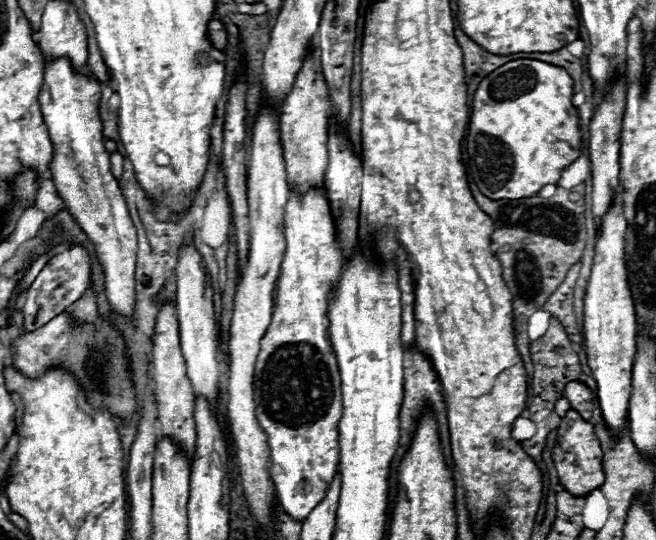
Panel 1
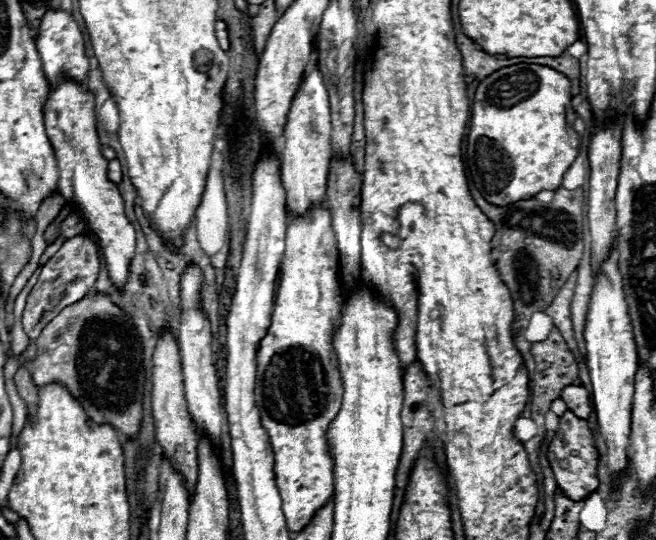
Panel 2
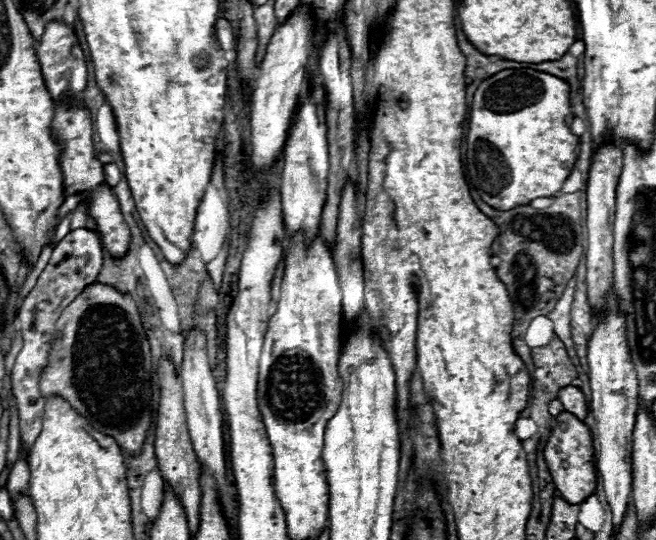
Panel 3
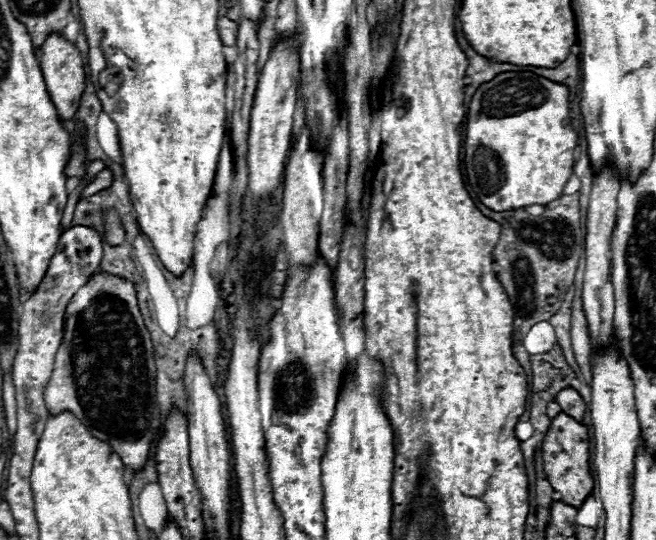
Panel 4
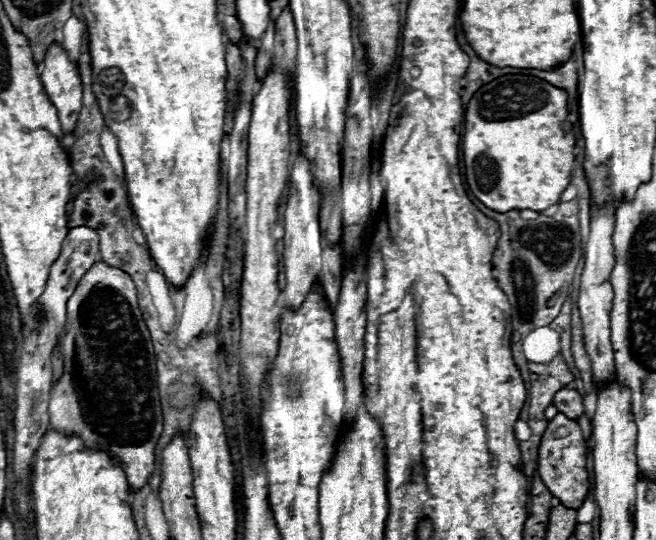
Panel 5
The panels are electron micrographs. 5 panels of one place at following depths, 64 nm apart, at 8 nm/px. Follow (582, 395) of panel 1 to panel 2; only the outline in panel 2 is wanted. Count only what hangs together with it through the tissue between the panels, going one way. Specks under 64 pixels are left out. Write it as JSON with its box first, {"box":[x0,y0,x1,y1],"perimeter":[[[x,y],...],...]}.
{"box":[562,384,592,420],"perimeter":[[[574,384],[566,386],[566,390],[562,390],[562,400],[566,402],[568,410],[582,420],[586,420],[592,412],[592,400],[584,386],[574,386]]]}

